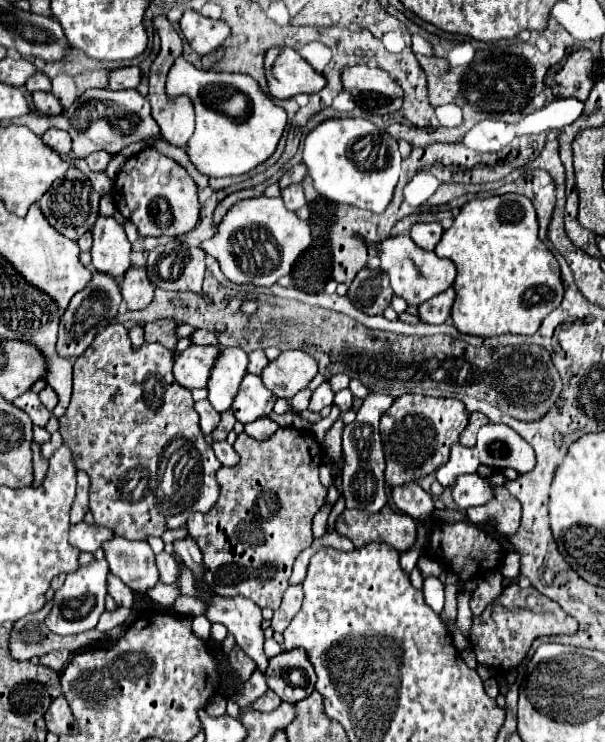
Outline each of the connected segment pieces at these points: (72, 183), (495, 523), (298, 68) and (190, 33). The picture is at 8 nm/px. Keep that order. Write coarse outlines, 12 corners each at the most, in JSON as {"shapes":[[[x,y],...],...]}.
{"shapes":[[[78,168],[40,200],[46,220],[78,240],[98,218],[100,196]],[[494,488],[488,504],[468,508],[468,520],[496,534],[516,534],[520,502]],[[296,50],[264,54],[274,98],[314,94],[326,80]],[[184,10],[180,30],[198,54],[230,36],[228,24]]]}

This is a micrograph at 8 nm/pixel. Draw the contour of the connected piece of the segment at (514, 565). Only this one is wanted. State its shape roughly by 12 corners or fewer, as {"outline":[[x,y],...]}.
{"outline":[[518,554],[504,558],[500,572],[506,578],[518,576]]}

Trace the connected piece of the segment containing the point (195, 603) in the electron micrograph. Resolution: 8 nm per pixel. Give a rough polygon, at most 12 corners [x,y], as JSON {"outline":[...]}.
{"outline":[[180,596],[172,607],[179,613],[205,615],[205,603]]}

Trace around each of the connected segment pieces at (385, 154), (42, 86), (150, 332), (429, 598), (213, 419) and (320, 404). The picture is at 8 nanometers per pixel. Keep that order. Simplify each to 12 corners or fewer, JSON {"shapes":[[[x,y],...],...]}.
{"shapes":[[[364,118],[304,140],[320,196],[384,212],[398,142]],[[36,72],[26,80],[28,92],[50,92],[50,78]],[[156,320],[144,326],[146,342],[174,348],[174,320]],[[424,578],[422,592],[432,610],[442,612],[444,584]],[[196,402],[202,434],[208,438],[220,422],[220,414],[208,404]],[[328,382],[312,392],[308,410],[318,414],[332,404]]]}

